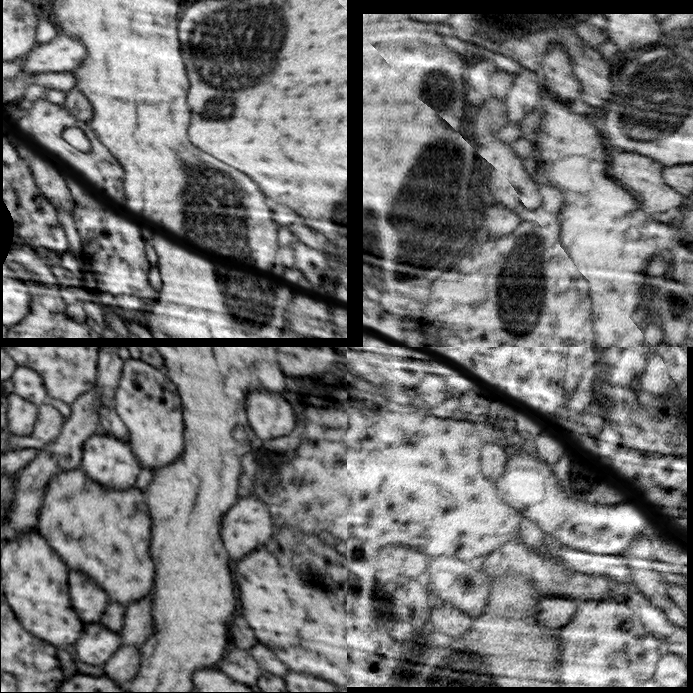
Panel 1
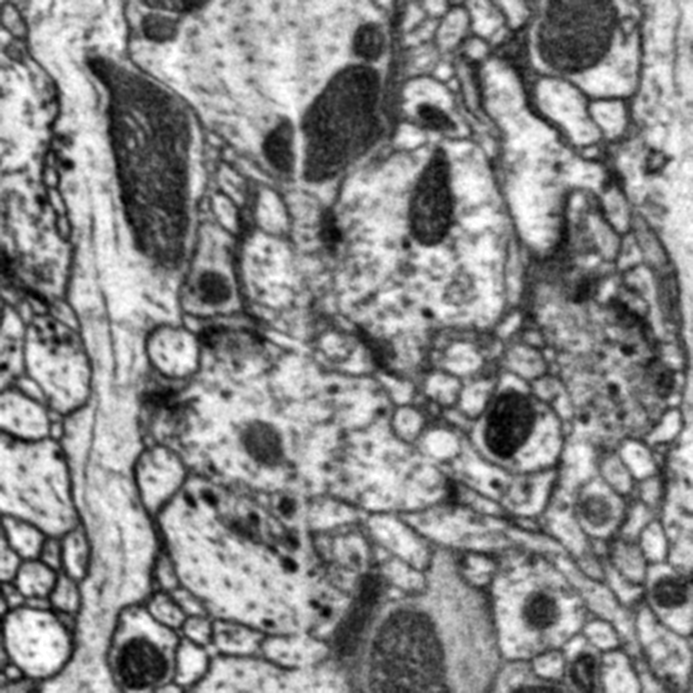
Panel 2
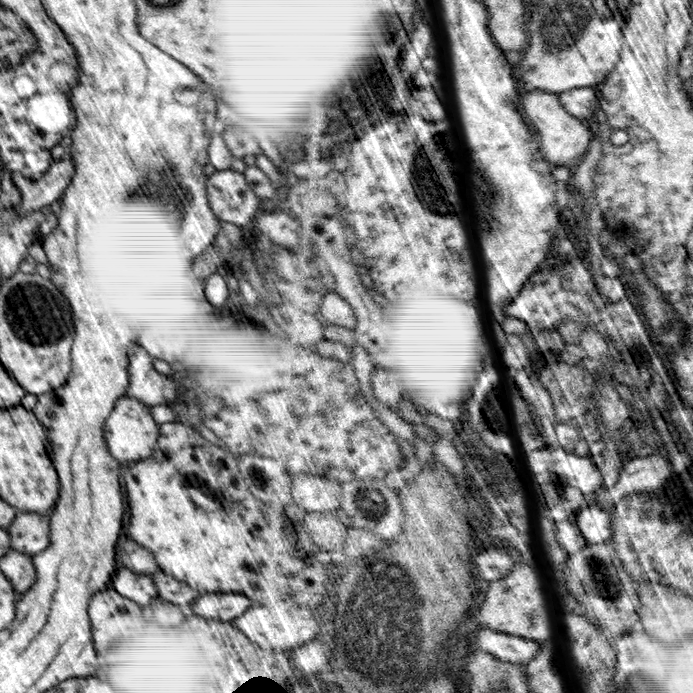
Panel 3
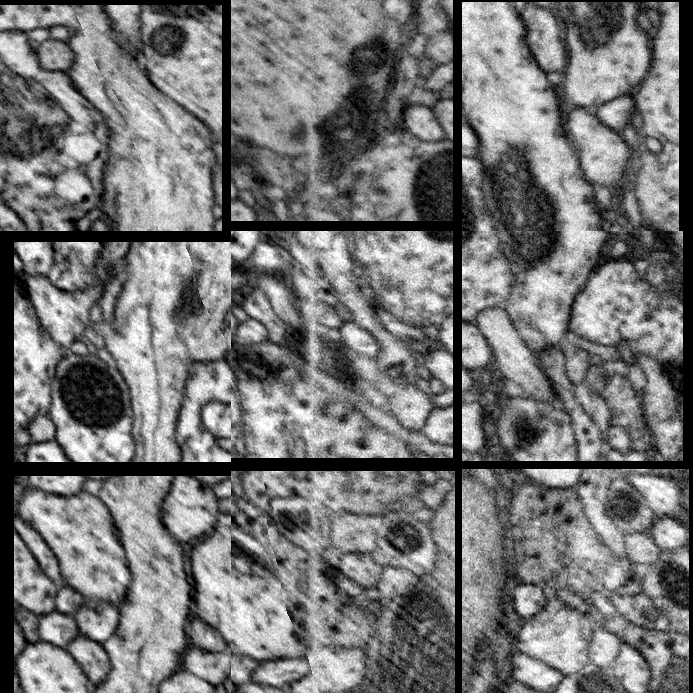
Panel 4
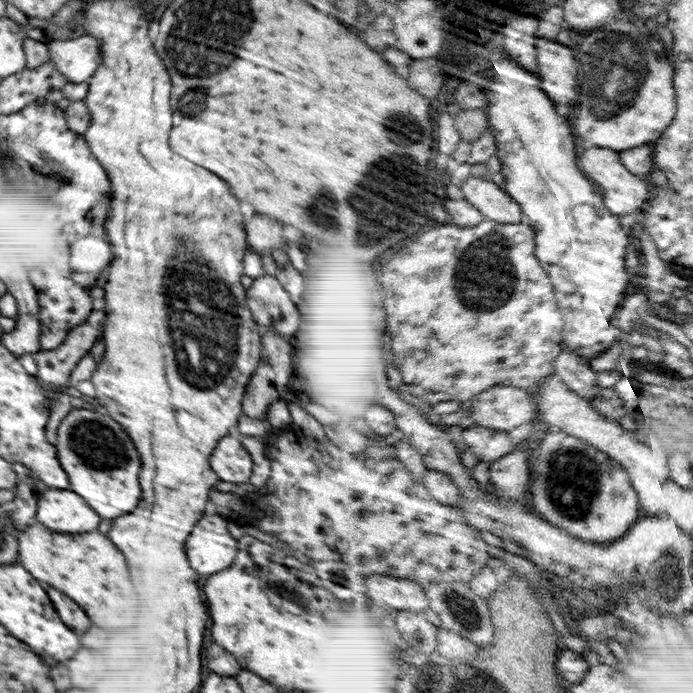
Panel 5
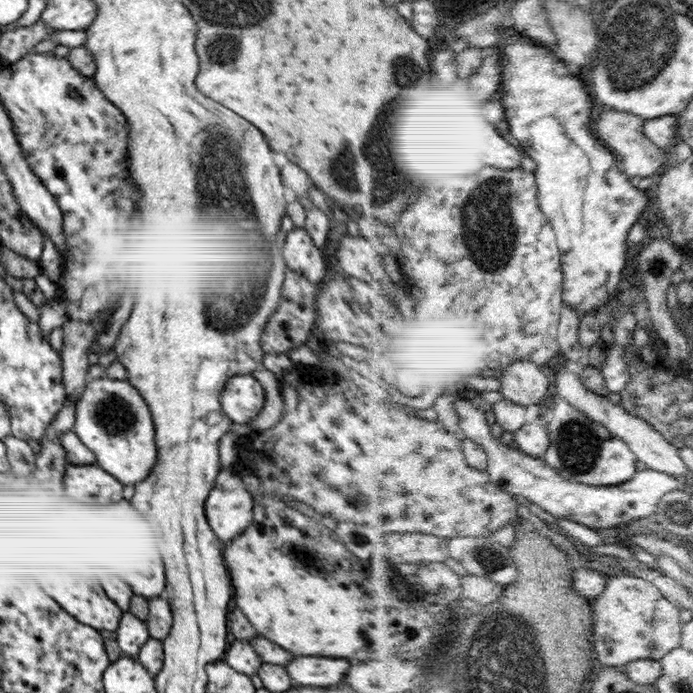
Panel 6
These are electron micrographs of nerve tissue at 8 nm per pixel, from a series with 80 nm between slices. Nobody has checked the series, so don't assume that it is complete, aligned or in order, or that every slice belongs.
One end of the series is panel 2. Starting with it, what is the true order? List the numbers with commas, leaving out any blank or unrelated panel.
2, 1, 6, 5, 3, 4

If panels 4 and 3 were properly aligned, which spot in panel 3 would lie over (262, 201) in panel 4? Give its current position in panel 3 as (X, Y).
(258, 172)

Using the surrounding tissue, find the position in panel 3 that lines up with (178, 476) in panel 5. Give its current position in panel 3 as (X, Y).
(108, 350)

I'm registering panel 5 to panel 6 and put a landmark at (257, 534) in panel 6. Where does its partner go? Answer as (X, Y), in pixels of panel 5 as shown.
(241, 574)

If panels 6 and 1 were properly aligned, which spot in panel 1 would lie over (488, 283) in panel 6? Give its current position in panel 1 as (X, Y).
(517, 343)

